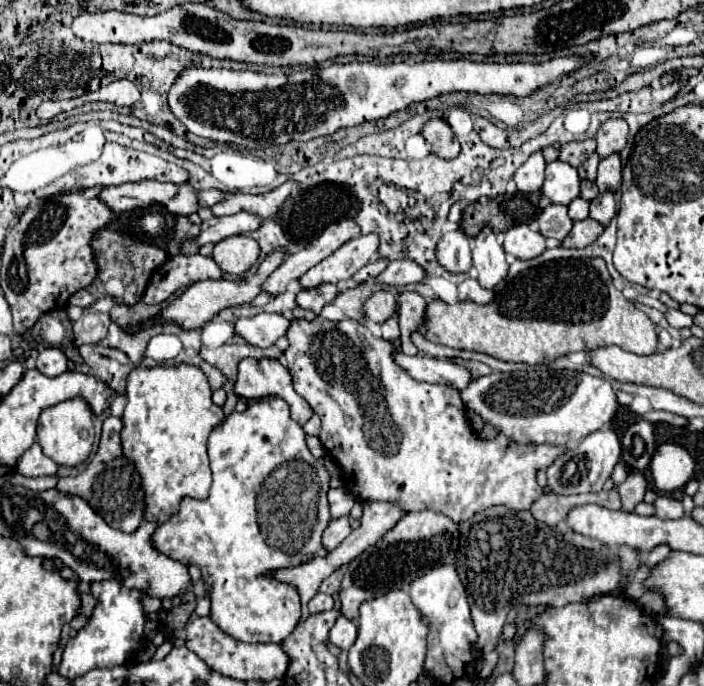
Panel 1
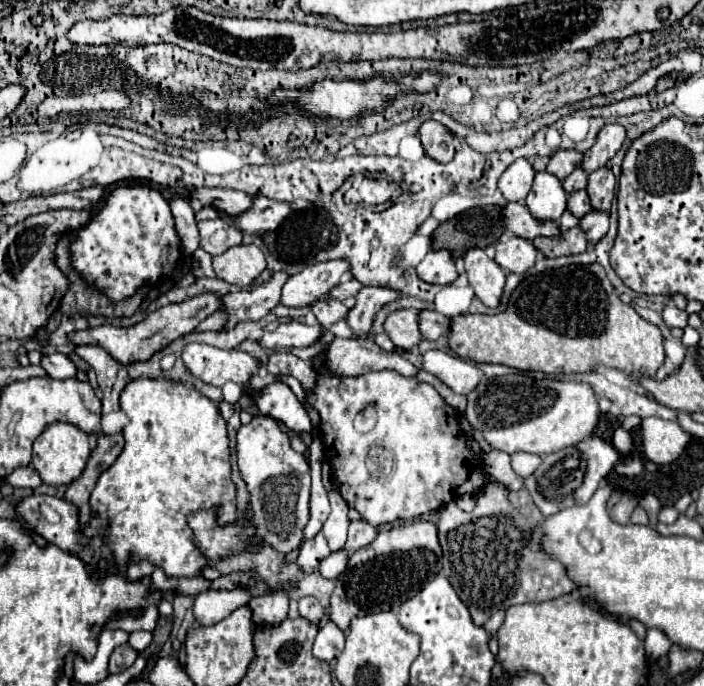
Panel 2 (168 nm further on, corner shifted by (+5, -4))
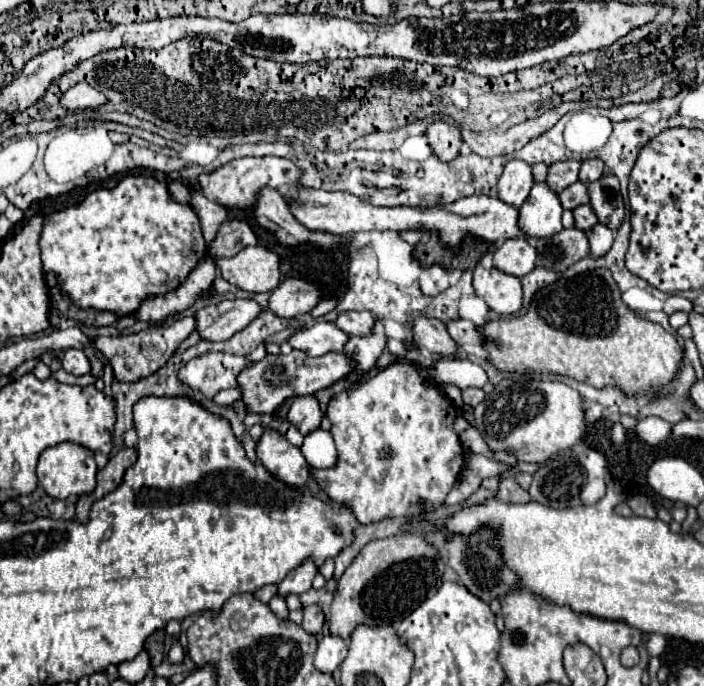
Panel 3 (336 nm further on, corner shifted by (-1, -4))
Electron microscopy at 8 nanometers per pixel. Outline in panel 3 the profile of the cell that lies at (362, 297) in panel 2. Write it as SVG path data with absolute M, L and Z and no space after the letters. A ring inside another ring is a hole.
M379 319L375 323L373 335L369 335L369 337L355 337L353 335L349 339L349 343L345 345L343 353L351 355L355 359L355 371L357 373L367 373L375 367L379 355L385 349L385 343L387 343L387 337L385 337L385 331L383 331L383 321Z

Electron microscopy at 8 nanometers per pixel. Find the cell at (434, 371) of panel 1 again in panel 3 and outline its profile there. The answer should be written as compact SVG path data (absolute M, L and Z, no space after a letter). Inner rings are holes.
M293 349L291 353L265 355L261 361L245 367L239 373L239 389L241 399L249 413L273 413L277 411L289 397L305 397L313 395L325 387L331 387L339 379L347 377L355 367L355 361L345 353L327 353L321 357L309 357L303 351Z

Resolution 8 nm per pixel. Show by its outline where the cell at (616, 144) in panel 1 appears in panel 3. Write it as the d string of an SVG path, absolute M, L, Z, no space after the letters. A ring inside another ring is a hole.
M587 159L581 163L581 169L579 169L579 181L581 183L593 183L595 179L599 179L603 175L603 161L601 159Z

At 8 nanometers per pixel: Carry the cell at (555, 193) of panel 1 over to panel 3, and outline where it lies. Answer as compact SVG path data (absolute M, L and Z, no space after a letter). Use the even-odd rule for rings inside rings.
M535 183L529 197L519 207L519 229L527 237L551 237L563 229L561 213L559 197L547 183Z

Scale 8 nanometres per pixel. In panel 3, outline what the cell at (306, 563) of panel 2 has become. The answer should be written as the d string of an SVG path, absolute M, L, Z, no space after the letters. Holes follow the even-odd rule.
M313 561L303 563L301 567L297 567L295 571L291 571L291 575L287 575L279 585L277 585L277 595L279 597L287 597L289 593L301 595L305 591L311 589L311 581L317 575L317 567L313 565Z

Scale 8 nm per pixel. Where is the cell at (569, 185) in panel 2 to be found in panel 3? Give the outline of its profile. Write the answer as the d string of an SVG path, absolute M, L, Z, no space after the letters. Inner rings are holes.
M577 181L577 183L569 185L567 189L563 189L563 191L559 193L559 201L561 201L561 207L563 207L563 209L571 209L571 211L573 211L575 207L589 203L587 187L585 187L581 181Z

